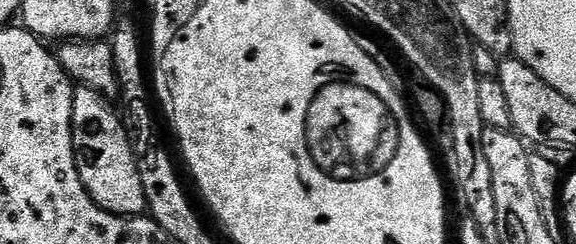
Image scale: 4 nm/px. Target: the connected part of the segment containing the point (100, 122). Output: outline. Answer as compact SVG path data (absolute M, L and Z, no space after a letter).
M74 88L73 91L73 154L77 160L79 179L96 205L109 213L120 213L122 217L132 217L146 212L145 192L141 176L137 170L138 158L132 151L122 118L109 110L110 102L93 89Z

